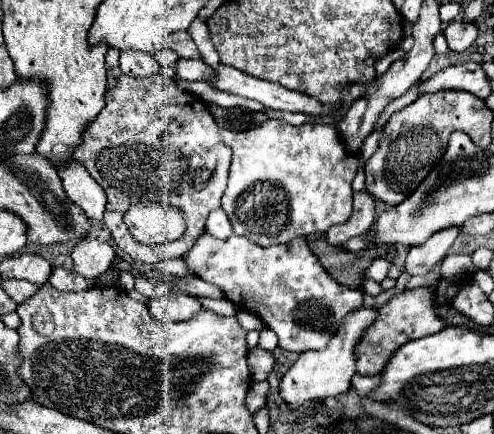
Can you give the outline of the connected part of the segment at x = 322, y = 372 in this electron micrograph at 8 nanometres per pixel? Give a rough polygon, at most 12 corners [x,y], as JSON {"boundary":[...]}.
{"boundary":[[352,310],[324,350],[304,350],[280,382],[292,410],[338,396],[356,374],[354,348],[376,320]]}

